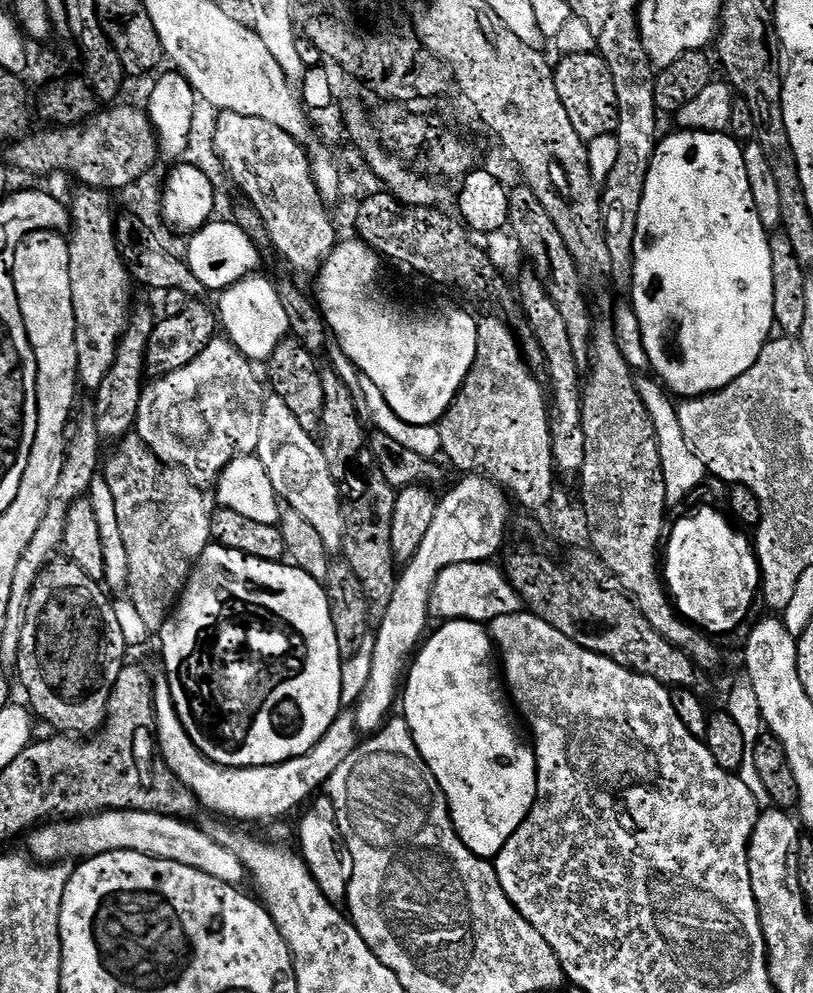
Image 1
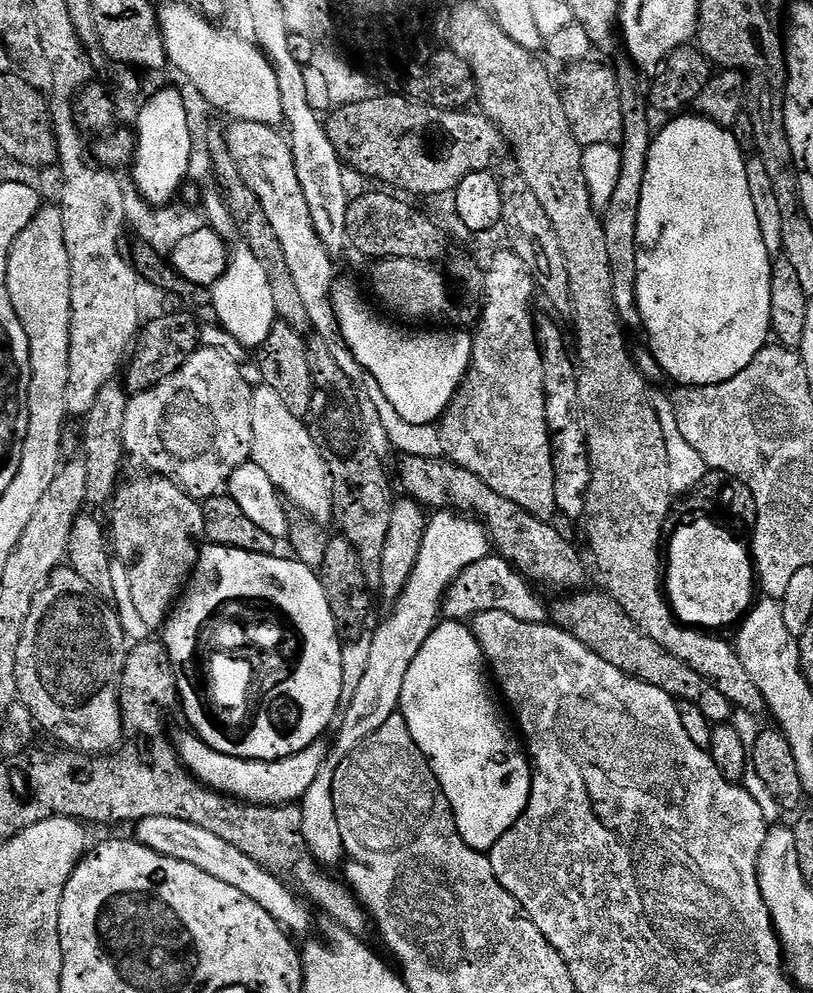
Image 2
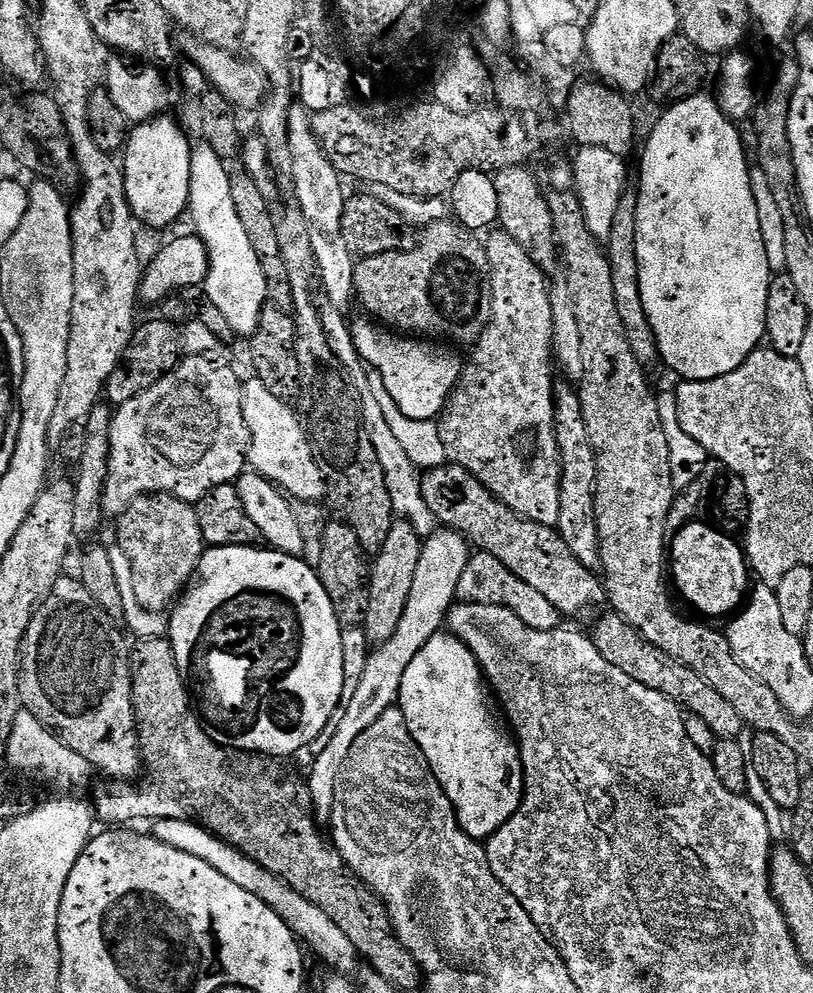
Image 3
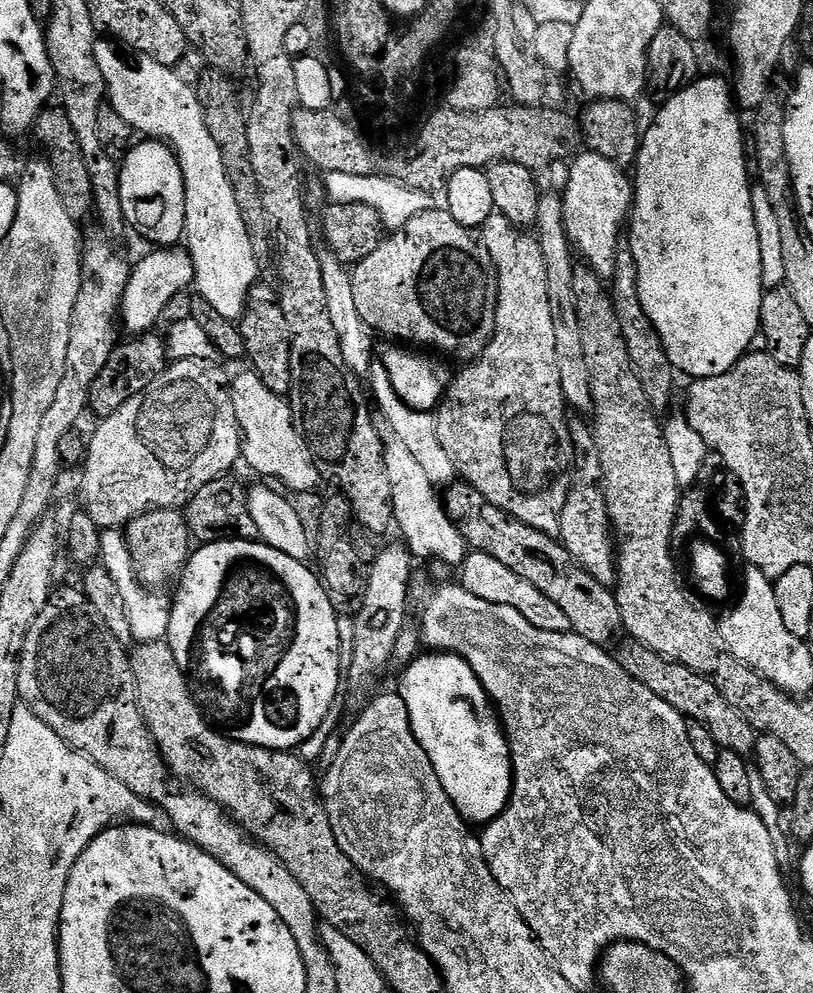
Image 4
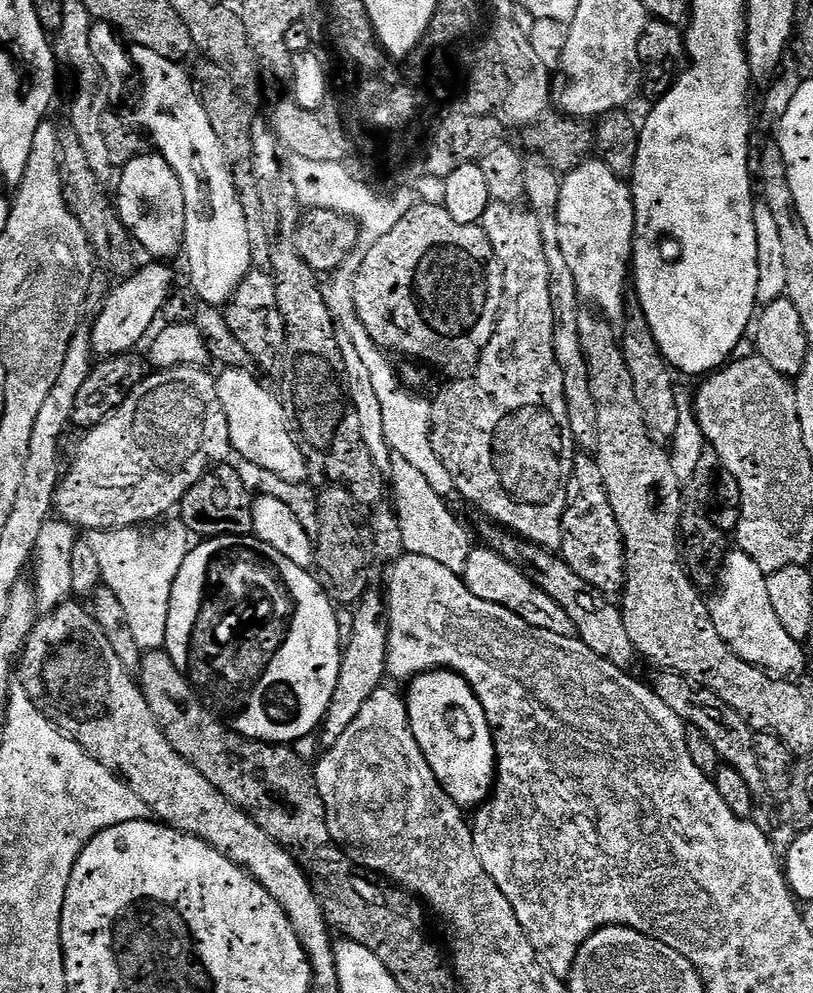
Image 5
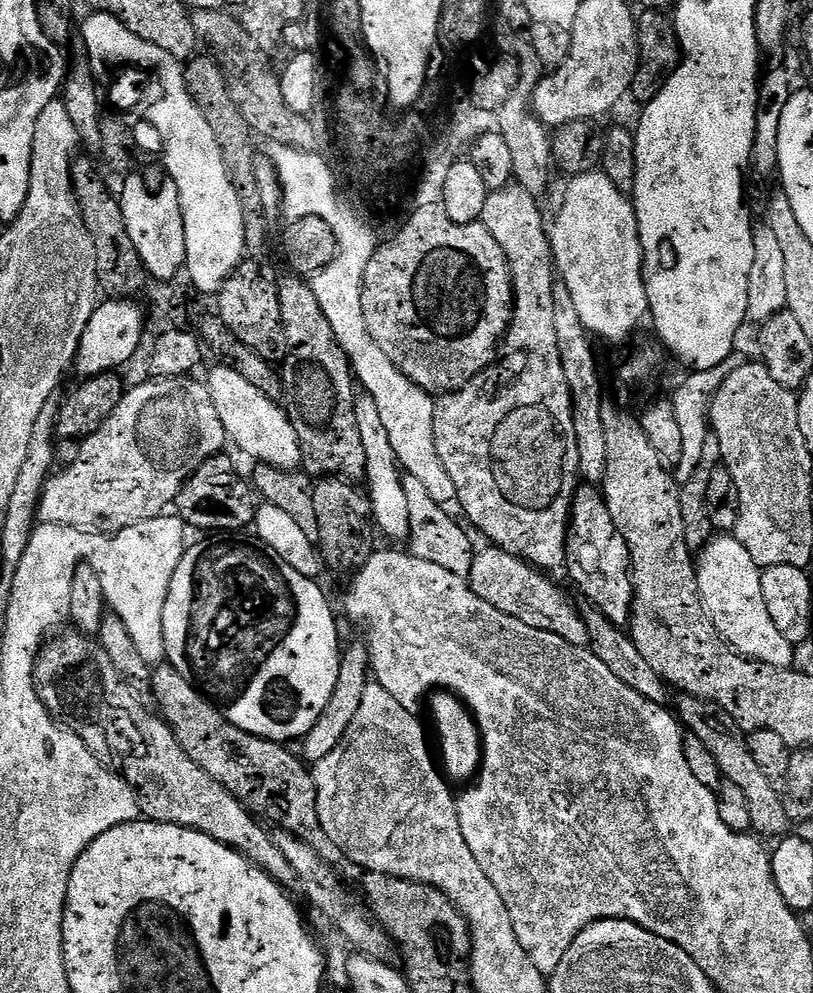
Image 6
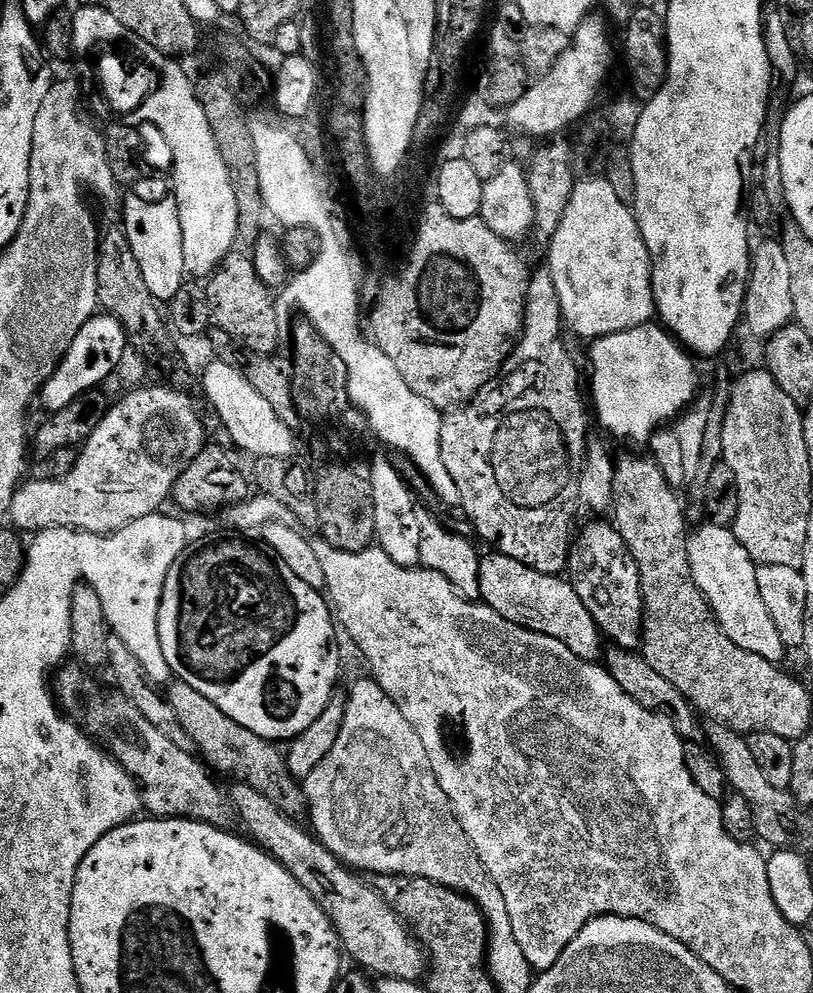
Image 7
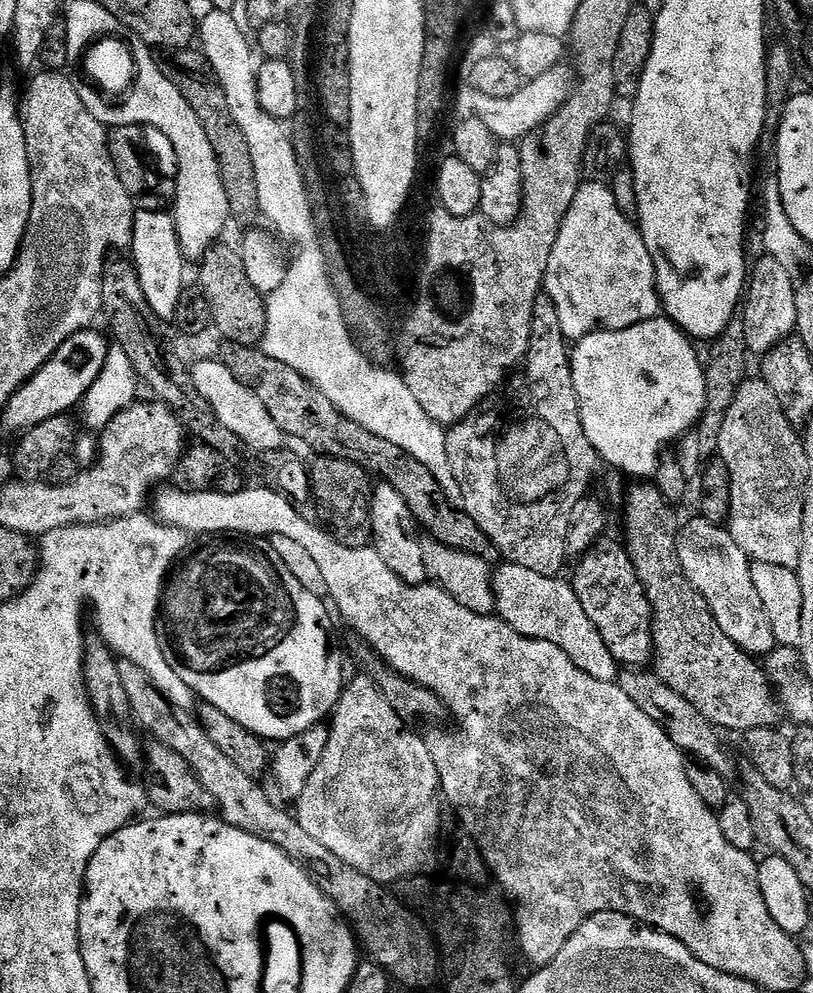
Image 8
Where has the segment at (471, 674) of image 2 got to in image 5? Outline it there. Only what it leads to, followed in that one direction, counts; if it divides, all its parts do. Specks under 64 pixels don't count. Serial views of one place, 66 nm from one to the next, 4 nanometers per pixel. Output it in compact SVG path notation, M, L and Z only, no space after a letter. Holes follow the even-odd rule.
M451 670L423 672L421 676L413 676L407 688L406 703L410 726L414 730L418 746L422 746L422 754L426 754L426 762L430 762L430 770L434 770L434 778L438 778L442 790L450 794L450 798L461 810L475 809L491 797L496 783L496 747L486 710L482 710L466 678Z

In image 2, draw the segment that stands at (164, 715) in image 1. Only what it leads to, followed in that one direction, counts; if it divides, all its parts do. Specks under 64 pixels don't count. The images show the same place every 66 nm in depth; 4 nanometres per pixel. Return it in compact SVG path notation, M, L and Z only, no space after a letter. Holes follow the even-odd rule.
M191 730L183 731L177 736L175 733L174 743L184 767L207 788L222 792L233 800L245 800L248 804L297 803L306 794L306 790L310 790L314 778L318 778L318 770L322 770L330 758L329 745L323 739L318 739L306 746L306 750L281 760L243 760L206 746Z

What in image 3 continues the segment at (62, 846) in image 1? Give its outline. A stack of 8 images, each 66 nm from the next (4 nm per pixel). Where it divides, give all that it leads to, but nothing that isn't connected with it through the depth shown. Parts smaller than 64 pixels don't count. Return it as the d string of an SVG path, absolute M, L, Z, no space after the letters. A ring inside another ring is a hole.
M157 820L154 828L156 828L154 829L156 839L166 842L166 846L174 846L174 850L182 850L186 854L194 854L194 858L202 858L202 862L214 866L214 870L218 870L218 874L226 874L226 878L230 878L230 882L234 882L237 886L242 886L242 890L262 898L262 902L266 902L266 906L270 906L270 910L274 910L274 914L278 914L278 918L282 918L282 922L286 922L286 926L290 926L296 939L307 947L309 944L326 963L336 967L333 969L337 973L352 974L352 971L355 970L358 953L356 947L350 942L350 938L346 938L346 934L342 934L342 929L323 910L318 910L318 906L314 906L314 902L306 902L306 898L302 898L302 894L298 894L288 884L282 883L277 876L270 874L270 870L258 866L258 862L254 862L246 854L242 854L233 844L228 844L215 833L209 832L203 824L197 821Z

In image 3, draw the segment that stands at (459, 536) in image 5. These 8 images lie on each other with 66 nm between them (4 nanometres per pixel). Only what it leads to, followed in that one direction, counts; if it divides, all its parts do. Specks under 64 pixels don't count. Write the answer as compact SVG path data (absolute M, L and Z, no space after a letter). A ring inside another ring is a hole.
M351 371L349 380L355 386L356 396L359 398L362 410L362 422L366 429L366 434L370 434L370 443L374 445L374 454L378 454L378 462L382 465L382 478L386 482L386 491L390 494L393 513L399 519L410 522L414 530L418 530L421 538L427 538L437 531L438 521L436 515L432 513L432 505L422 498L422 486L420 485L421 473L414 462L406 458L406 450L402 450L402 445L398 443L398 438L394 438L394 430L390 430L390 424L386 422L386 416L382 412L382 406L374 399L371 393L369 378L366 374Z

